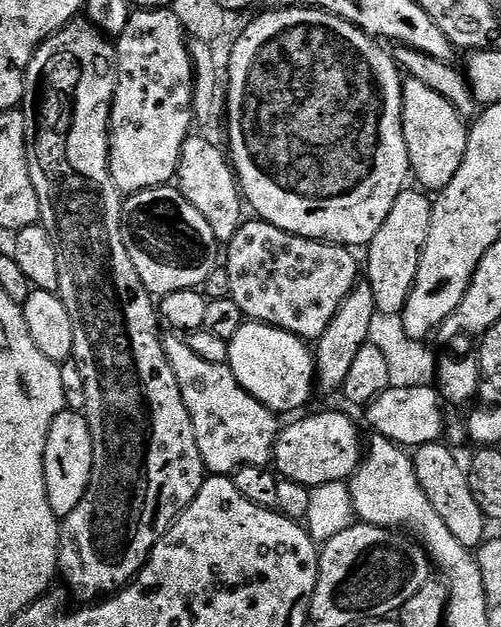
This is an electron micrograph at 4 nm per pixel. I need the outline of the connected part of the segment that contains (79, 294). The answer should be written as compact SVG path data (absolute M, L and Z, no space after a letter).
M73 20L69 22L68 25L65 26L63 30L58 31L57 34L54 35L54 37L48 38L47 41L45 41L43 45L41 45L39 49L36 50L36 55L34 55L30 60L30 68L28 69L28 81L24 88L24 107L22 110L24 120L28 127L28 132L30 135L30 145L28 147L28 163L30 164L30 180L34 180L34 192L38 192L38 204L40 205L40 222L47 230L50 231L50 233L52 233L52 239L54 240L54 244L56 245L56 251L58 252L58 293L60 295L60 299L62 300L62 304L66 304L66 312L70 312L71 322L74 323L74 352L72 353L72 358L78 364L78 368L82 372L82 380L86 384L86 396L88 397L90 403L90 411L92 410L92 414L90 413L90 417L88 418L88 423L90 424L90 428L93 430L93 432L99 431L98 441L96 444L96 467L92 469L92 483L88 486L88 491L86 492L86 496L82 500L82 504L78 504L78 508L74 508L74 512L70 515L70 517L63 519L62 525L60 527L60 565L58 567L59 573L62 575L62 578L65 578L65 580L68 581L68 586L70 589L73 590L74 593L81 594L81 596L84 598L92 598L88 600L100 600L103 599L105 596L111 596L123 590L129 582L135 579L136 575L144 569L144 566L148 563L149 558L152 557L152 550L155 549L158 543L160 543L160 539L168 533L168 529L170 529L174 525L174 523L176 523L177 518L179 518L180 515L184 513L184 510L187 509L187 507L191 505L193 501L195 501L196 497L200 492L200 489L204 484L204 480L206 477L204 461L202 460L202 452L198 452L198 440L196 439L196 436L194 434L194 424L192 423L192 417L190 416L190 412L186 408L186 404L182 400L182 392L178 388L178 380L174 376L174 368L170 368L170 360L166 360L166 352L164 351L164 340L162 337L162 322L161 319L158 317L157 303L154 301L153 295L149 294L147 288L145 288L142 284L142 280L140 279L140 277L138 276L138 272L134 268L134 260L130 260L130 252L126 252L126 244L122 240L122 195L120 191L116 189L116 185L114 184L114 180L112 179L112 173L110 172L110 140L108 139L110 133L108 125L110 124L110 116L112 115L112 102L116 99L117 57L118 55L116 53L115 45L113 45L113 43L109 41L109 39L105 37L105 35L101 34L100 31L97 30L91 22L87 20Z

